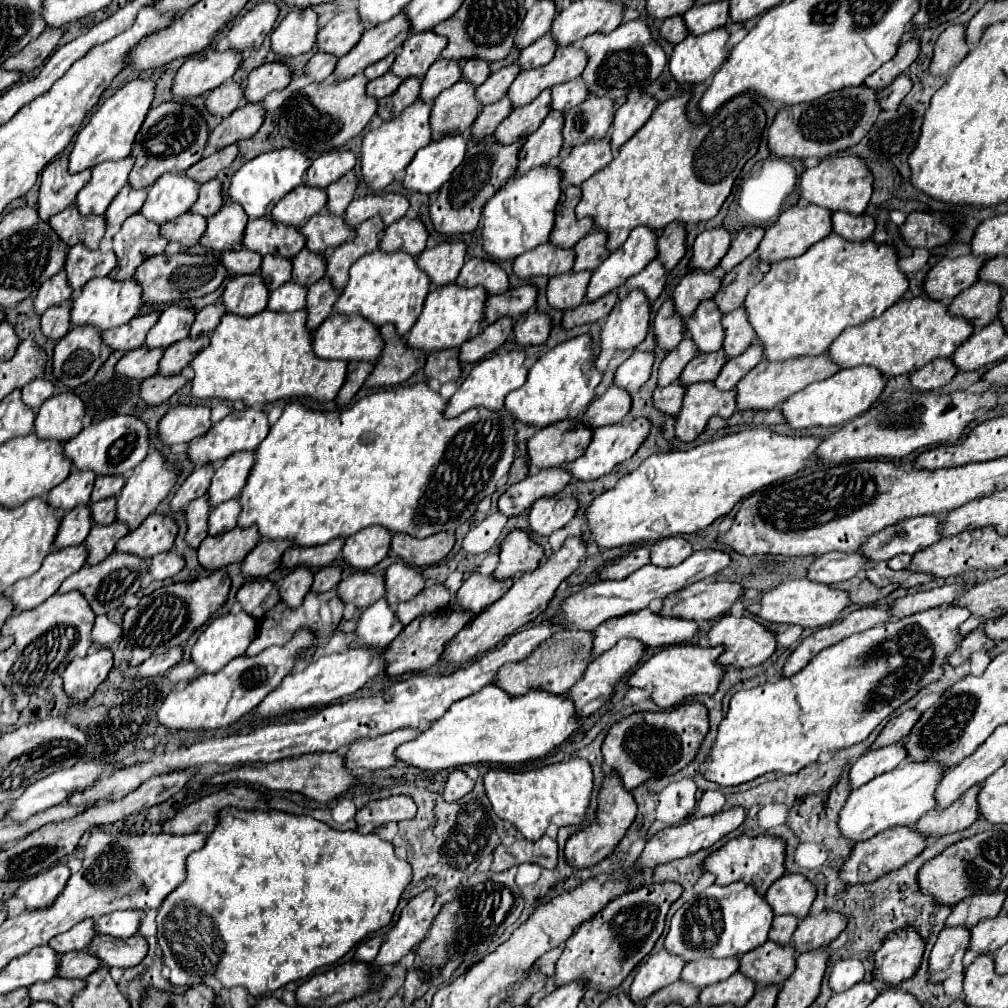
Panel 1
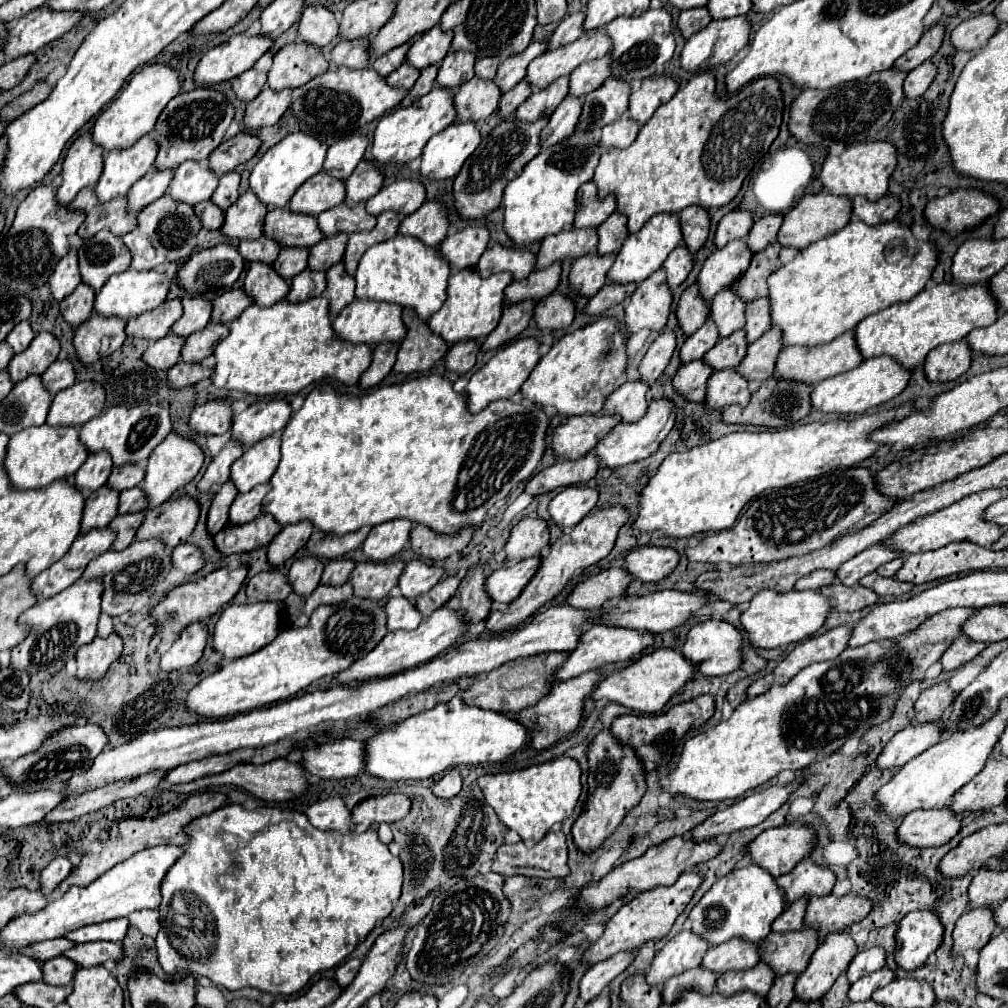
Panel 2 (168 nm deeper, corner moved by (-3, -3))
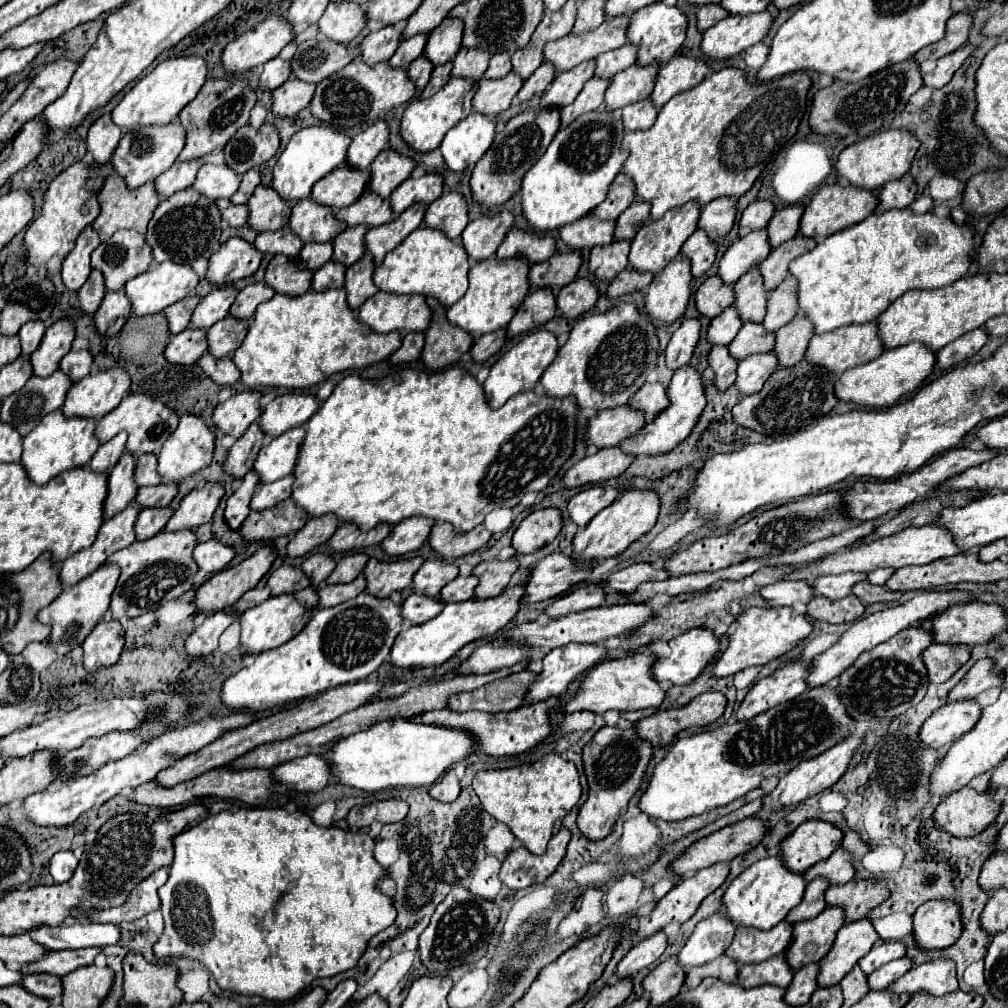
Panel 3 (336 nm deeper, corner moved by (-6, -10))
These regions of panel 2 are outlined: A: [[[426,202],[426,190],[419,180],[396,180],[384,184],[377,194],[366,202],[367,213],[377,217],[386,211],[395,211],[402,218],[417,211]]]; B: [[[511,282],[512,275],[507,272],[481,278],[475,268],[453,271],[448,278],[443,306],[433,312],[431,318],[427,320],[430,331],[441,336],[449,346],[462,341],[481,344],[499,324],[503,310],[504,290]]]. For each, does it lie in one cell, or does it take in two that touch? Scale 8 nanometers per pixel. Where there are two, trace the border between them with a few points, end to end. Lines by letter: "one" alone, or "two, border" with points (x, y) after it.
A: one
B: one

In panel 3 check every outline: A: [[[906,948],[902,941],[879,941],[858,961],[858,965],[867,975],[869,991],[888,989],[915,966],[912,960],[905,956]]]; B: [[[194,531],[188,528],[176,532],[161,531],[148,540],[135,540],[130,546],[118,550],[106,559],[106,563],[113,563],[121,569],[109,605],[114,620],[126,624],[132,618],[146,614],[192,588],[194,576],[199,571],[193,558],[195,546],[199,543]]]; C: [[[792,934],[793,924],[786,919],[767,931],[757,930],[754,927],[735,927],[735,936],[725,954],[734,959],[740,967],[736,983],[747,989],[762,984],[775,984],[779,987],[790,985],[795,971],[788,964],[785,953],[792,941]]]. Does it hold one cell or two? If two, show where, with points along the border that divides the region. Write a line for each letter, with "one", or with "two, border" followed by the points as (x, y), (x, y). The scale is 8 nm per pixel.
A: two, border (904, 955), (880, 965), (867, 975)
B: one
C: two, border (784, 953), (776, 954), (756, 963), (745, 963), (740, 968)

